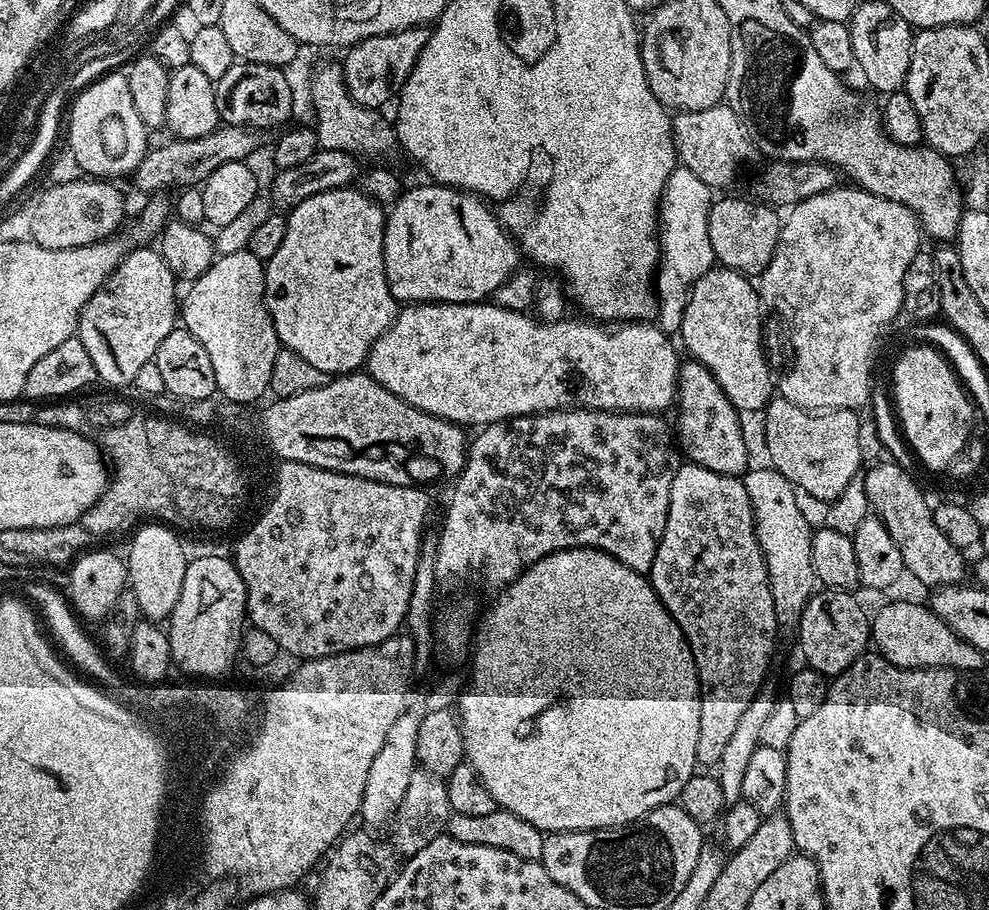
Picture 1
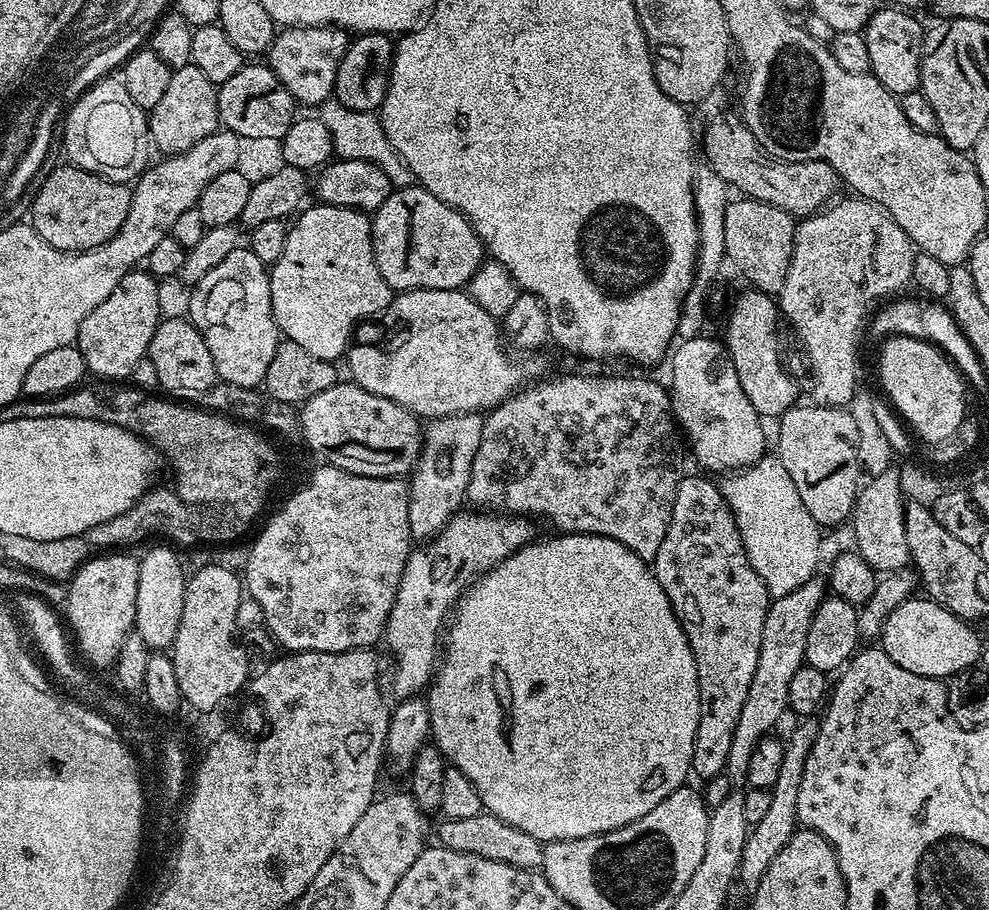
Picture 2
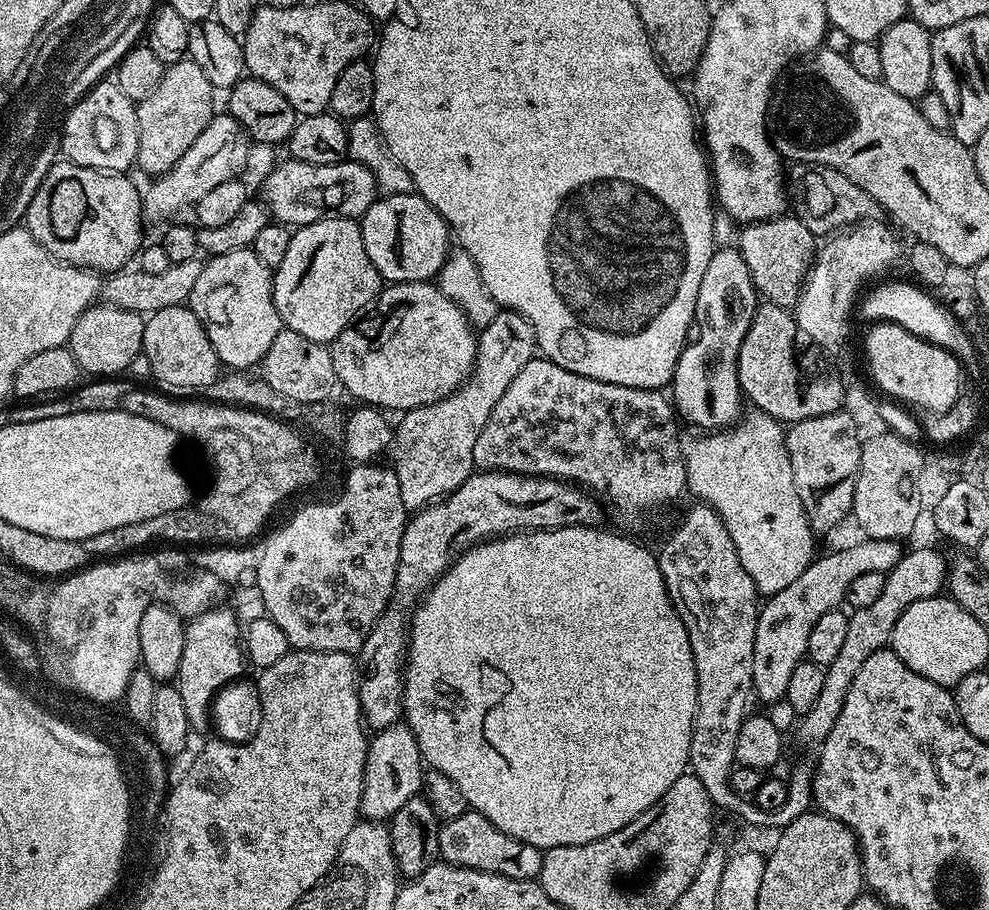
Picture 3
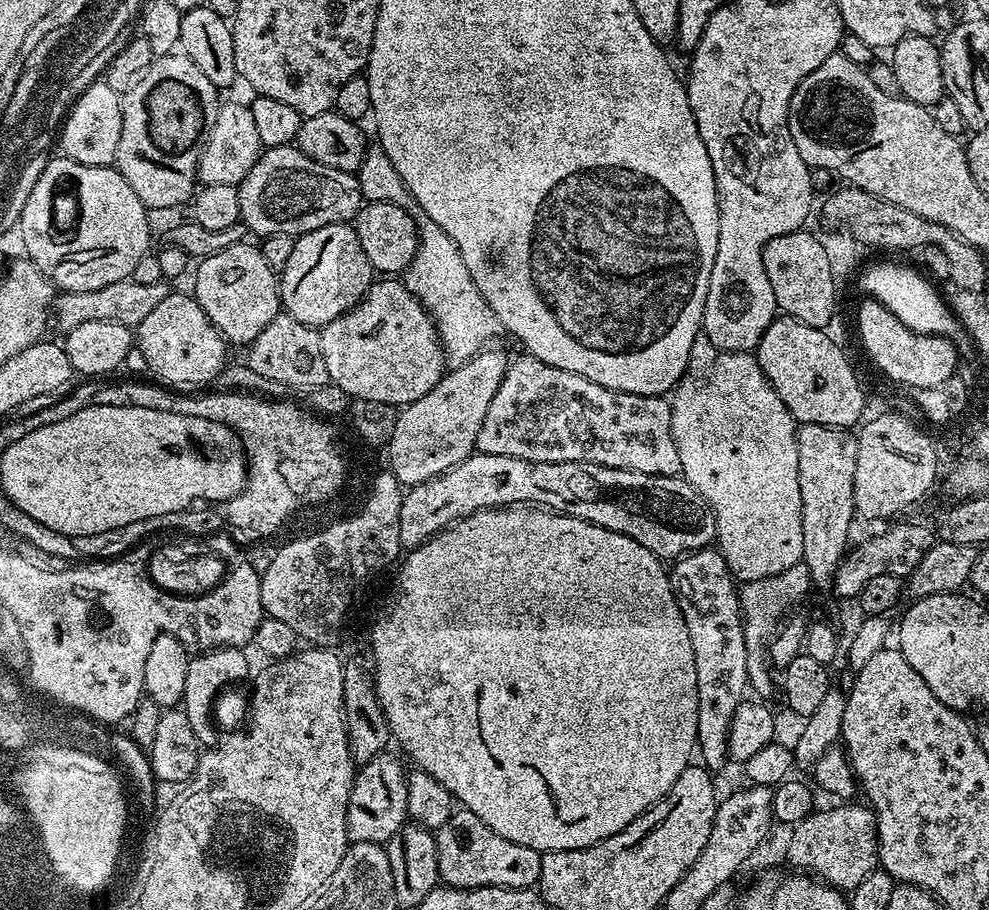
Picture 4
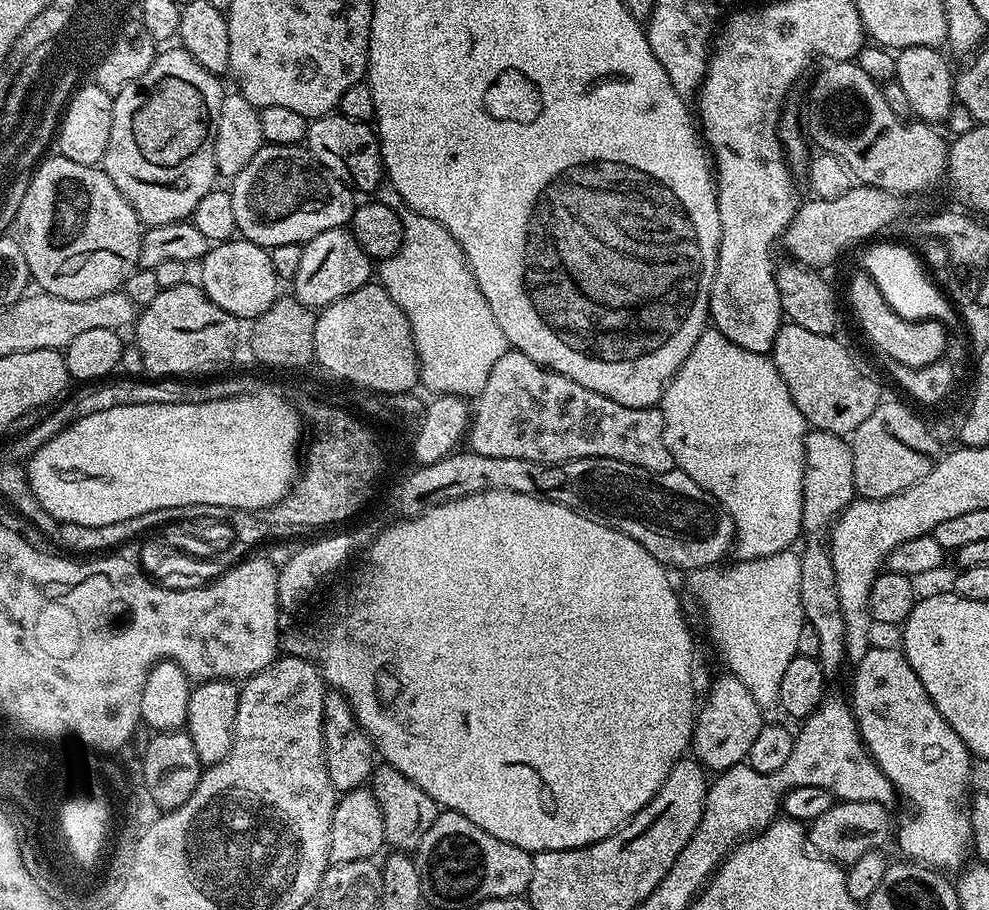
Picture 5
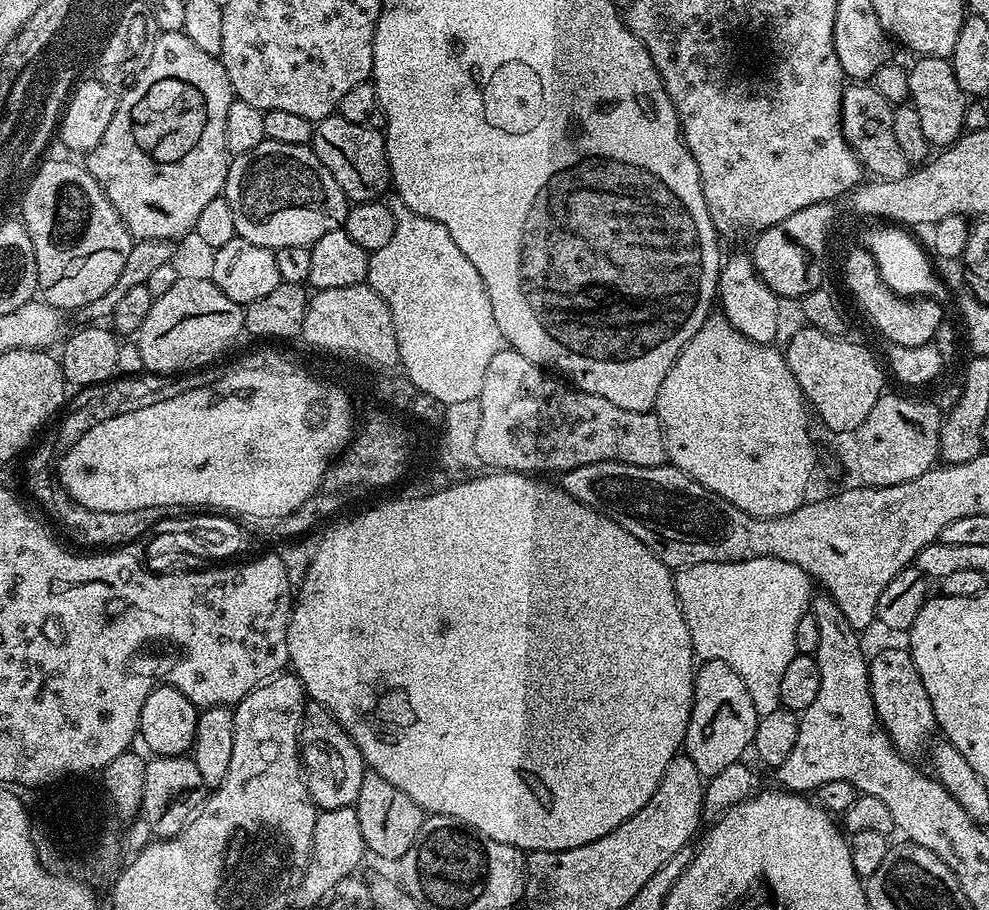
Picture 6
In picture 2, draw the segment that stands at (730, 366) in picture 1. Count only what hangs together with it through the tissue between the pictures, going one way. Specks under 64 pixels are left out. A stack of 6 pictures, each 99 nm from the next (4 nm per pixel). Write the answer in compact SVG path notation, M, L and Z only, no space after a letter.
M747 290L732 304L732 309L728 312L728 325L724 328L722 343L732 359L732 365L738 376L738 381L742 384L754 410L759 412L761 417L779 418L787 408L793 407L796 400L796 384L788 377L786 369L780 365L780 352L776 349L776 316L778 320L778 304L767 292L757 292Z

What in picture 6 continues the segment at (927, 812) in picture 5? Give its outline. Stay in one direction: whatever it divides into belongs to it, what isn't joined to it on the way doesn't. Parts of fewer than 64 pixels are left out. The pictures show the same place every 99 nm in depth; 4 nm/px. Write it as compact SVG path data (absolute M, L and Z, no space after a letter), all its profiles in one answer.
M904 646L882 649L876 657L868 660L868 681L876 717L880 719L885 734L903 756L916 758L924 747L924 751L929 747L937 726L930 694L926 694L926 686L918 674L918 666L914 666L911 651Z

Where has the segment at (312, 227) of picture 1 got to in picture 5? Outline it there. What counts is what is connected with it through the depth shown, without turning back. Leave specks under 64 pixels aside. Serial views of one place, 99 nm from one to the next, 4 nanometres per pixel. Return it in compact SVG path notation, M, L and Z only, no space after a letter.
M335 228L318 234L304 245L302 262L298 265L298 274L294 274L290 281L290 288L298 302L319 310L338 298L346 298L346 294L354 294L354 290L369 283L373 276L373 261L362 250L362 246L358 246L351 231Z

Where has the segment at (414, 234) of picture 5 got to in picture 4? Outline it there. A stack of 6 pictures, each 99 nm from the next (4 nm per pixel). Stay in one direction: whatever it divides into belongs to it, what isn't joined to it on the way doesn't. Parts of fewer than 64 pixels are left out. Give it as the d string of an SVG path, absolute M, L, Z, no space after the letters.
M379 146L369 147L368 153L362 158L360 171L355 175L365 201L377 200L402 206L402 210L414 218L420 241L410 266L403 273L404 284L420 299L422 306L436 321L436 332L444 346L447 363L455 366L474 358L495 341L492 339L496 332L501 331L501 327L494 310L490 310L490 302L482 298L474 278L470 278L470 270L466 270L466 262L462 262L462 254L454 238L450 238L450 234L446 234L446 230L442 230L442 226L438 226L438 222L434 222L434 218L430 218L430 214L418 206L418 198L410 194L398 170L394 170L394 162L386 158Z

